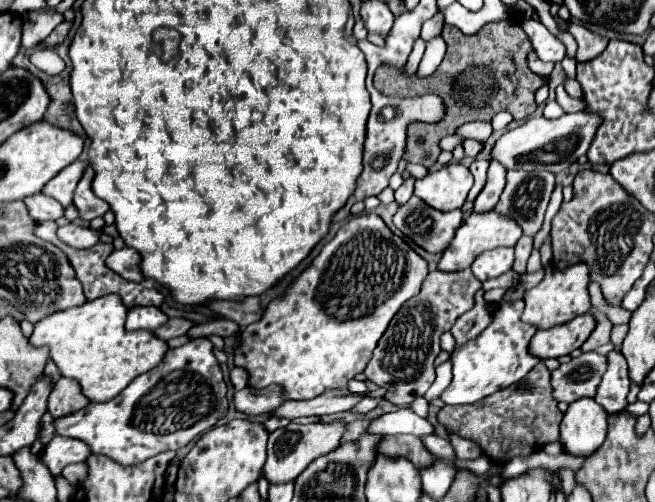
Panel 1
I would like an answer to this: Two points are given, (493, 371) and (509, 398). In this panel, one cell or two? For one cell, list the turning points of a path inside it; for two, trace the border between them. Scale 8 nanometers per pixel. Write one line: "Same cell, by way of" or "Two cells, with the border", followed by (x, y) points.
Two cells, with the border (486, 398), (487, 396), (494, 395), (495, 392), (502, 391), (503, 388), (511, 387), (511, 384), (519, 383), (519, 380), (521, 380)

